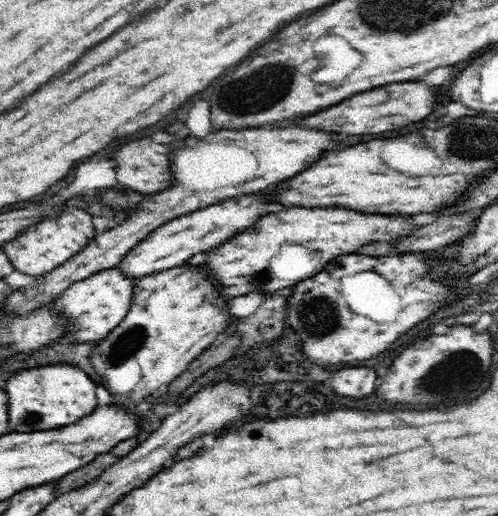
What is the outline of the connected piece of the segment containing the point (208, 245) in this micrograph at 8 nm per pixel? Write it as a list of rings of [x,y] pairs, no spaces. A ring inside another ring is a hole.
[[[251,194],[251,196],[243,196],[239,200],[235,200],[235,198],[225,200],[221,204],[213,204],[213,206],[207,206],[203,210],[173,218],[171,222],[163,224],[153,234],[149,233],[147,238],[139,242],[133,250],[130,250],[131,254],[127,254],[127,258],[123,258],[119,268],[125,274],[137,278],[137,276],[147,276],[153,272],[169,270],[173,266],[181,266],[193,254],[213,250],[213,248],[221,246],[225,240],[229,240],[233,234],[239,234],[245,228],[249,228],[251,224],[255,224],[257,218],[267,214],[265,206],[267,206],[267,200],[263,200],[263,194]]]

